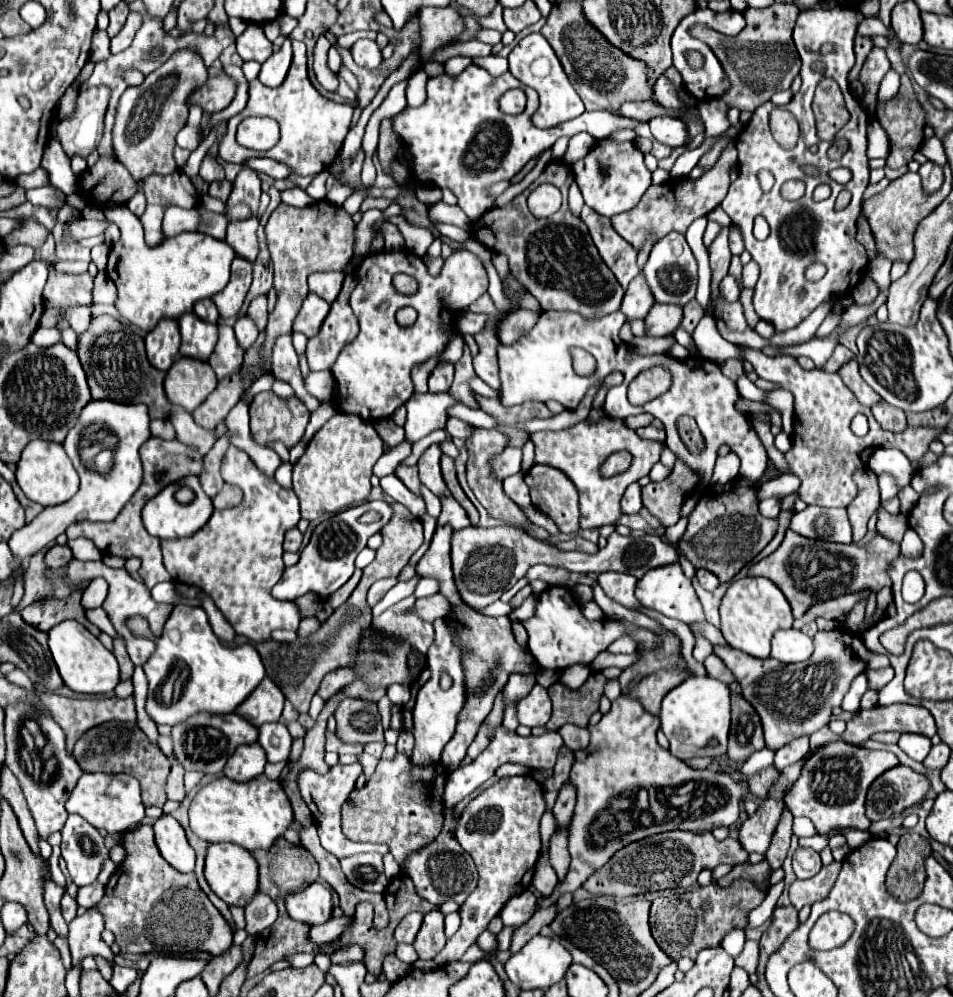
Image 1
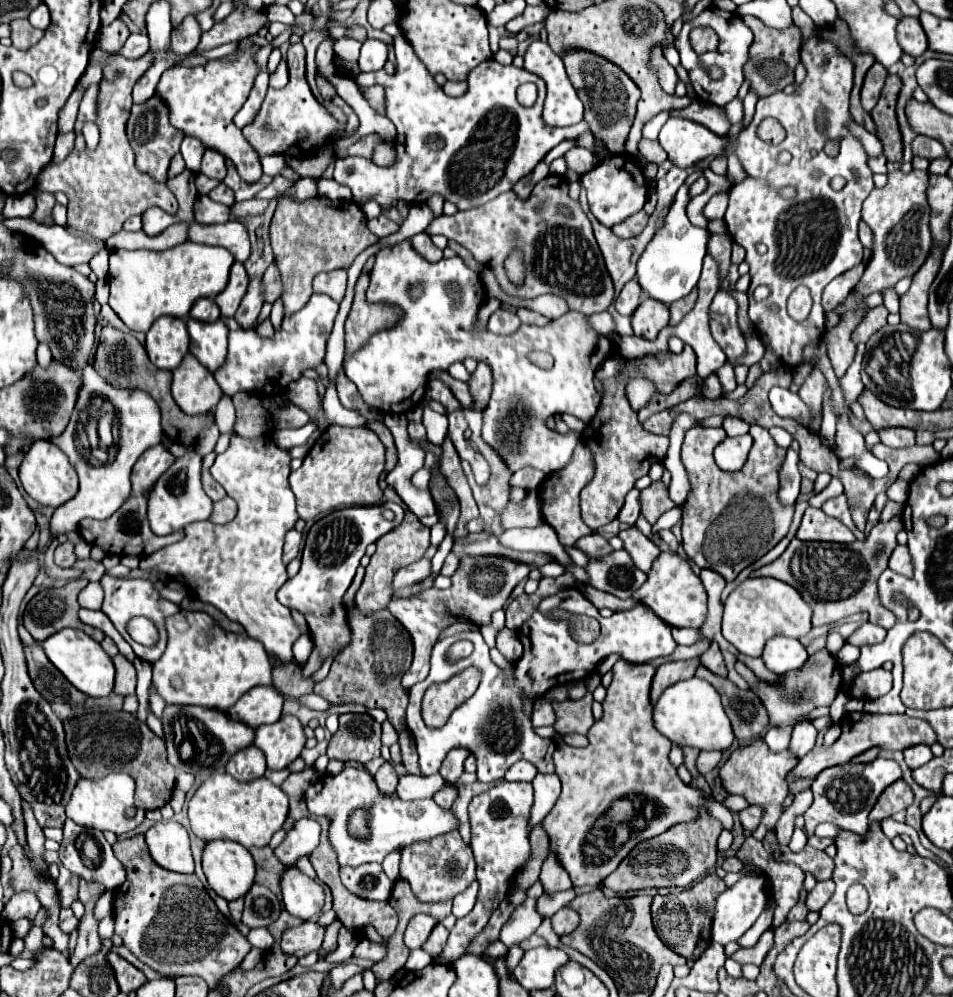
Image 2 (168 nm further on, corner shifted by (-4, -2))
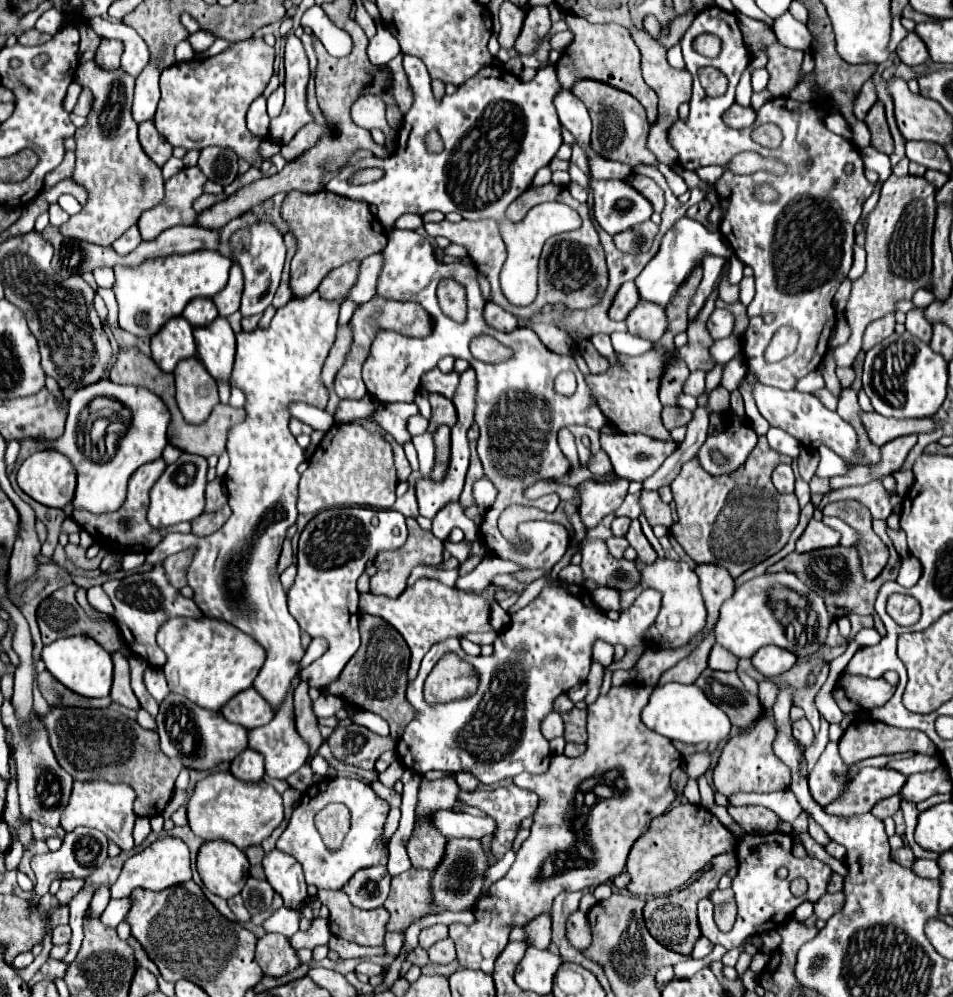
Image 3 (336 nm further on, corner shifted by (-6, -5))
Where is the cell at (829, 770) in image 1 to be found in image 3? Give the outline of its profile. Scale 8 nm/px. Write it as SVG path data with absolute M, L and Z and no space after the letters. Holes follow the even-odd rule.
M874 766L862 768L854 778L846 782L836 800L826 804L822 810L840 816L866 814L874 808L878 800L898 794L904 782L906 776L894 772L892 768L874 768Z

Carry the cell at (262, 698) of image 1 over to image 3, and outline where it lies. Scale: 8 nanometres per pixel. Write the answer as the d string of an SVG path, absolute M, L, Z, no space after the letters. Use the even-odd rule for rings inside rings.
M254 688L236 694L230 702L226 702L226 706L222 706L220 712L226 720L240 724L246 730L264 726L274 718L274 708L270 708L270 704L266 704Z

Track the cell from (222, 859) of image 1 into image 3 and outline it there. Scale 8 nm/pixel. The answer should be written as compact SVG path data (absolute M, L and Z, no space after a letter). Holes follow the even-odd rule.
M224 840L204 842L198 850L196 868L204 886L224 900L240 894L248 880L246 854Z

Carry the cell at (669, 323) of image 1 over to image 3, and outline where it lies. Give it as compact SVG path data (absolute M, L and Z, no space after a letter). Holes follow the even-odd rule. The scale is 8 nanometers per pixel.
M644 300L636 304L636 308L628 314L624 322L630 334L652 340L652 342L658 342L668 328L668 318L666 318L664 308L652 302L644 302Z

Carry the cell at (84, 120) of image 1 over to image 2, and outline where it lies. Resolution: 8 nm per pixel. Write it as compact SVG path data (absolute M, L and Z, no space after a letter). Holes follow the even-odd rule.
M59 133L54 146L54 163L60 163L68 157L68 153L72 151L75 142L74 133Z

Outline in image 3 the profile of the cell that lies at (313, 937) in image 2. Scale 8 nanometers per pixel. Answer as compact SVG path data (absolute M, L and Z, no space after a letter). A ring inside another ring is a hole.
M266 934L258 940L256 962L260 964L266 976L282 976L302 964L290 940L282 934Z

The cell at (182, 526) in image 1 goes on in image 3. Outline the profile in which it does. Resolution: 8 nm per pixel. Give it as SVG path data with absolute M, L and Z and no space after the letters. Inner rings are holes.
M182 452L182 456L166 466L164 474L150 490L150 506L148 506L148 522L154 528L166 528L180 522L192 522L204 512L204 488L206 488L206 458Z

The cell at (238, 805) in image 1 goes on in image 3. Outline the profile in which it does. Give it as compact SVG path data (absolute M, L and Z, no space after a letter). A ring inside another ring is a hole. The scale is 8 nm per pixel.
M216 772L202 778L188 800L188 824L204 842L226 840L240 850L266 840L284 820L282 796L264 780L240 782L230 772Z

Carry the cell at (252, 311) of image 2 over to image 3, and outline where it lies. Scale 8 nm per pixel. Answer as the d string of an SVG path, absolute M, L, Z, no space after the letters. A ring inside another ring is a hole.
M258 222L252 228L238 230L230 242L232 242L236 262L242 266L242 272L244 272L244 294L242 294L240 312L242 312L242 316L260 314L262 310L266 310L272 304L274 292L280 284L280 274L282 274L284 256L286 256L282 234L276 230L276 226Z

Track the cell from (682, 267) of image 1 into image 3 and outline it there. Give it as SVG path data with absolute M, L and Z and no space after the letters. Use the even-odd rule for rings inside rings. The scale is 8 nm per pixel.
M686 216L682 220L676 220L674 226L662 236L658 254L646 264L646 268L636 278L640 298L666 306L674 298L674 294L682 286L682 282L686 282L686 278L692 274L692 270L698 268L706 256L722 256L728 260L732 256L732 248L726 244L726 240L720 232L710 232L706 226L702 226L700 222L690 220Z

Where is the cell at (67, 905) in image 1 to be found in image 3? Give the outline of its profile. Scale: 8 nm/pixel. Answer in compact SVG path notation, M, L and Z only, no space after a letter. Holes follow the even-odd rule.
M64 924L64 926L56 926L54 928L54 934L52 934L52 940L54 940L54 944L66 944L66 942L70 942L70 926L68 924Z

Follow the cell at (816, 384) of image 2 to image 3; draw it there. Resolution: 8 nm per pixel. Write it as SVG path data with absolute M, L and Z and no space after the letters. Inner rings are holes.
M824 386L824 388L820 388L820 390L816 390L816 392L812 392L826 408L830 408L830 410L836 410L836 404L838 404L838 398Z

